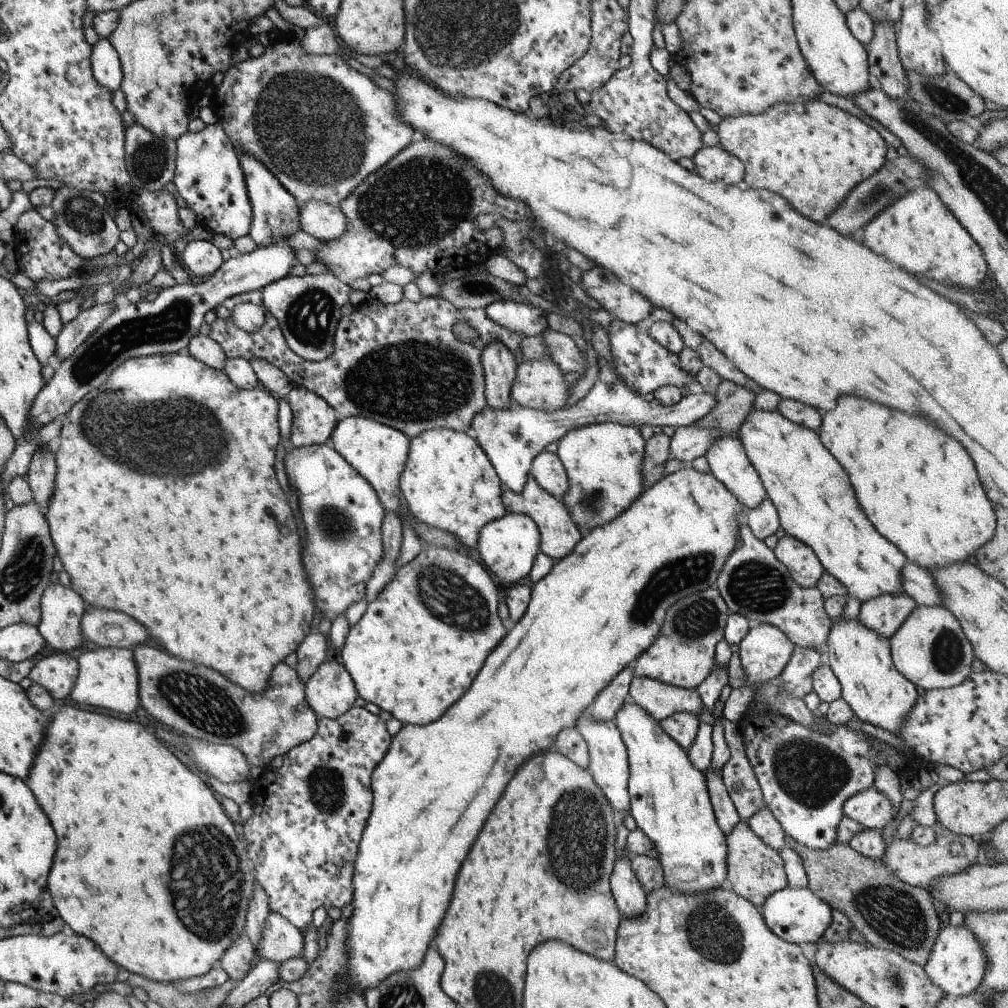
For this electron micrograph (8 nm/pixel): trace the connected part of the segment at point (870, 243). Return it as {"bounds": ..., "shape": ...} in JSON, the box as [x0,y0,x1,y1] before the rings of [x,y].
{"bounds":[858,187,989,289],"shape":[[[915,187],[881,209],[858,234],[863,246],[885,256],[893,264],[907,266],[909,272],[936,280],[975,289],[989,276],[979,245],[947,210],[931,187]]]}

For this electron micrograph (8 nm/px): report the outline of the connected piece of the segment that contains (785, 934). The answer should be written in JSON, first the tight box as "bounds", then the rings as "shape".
{"bounds":[758,886,832,945],"shape":[[[786,886],[765,897],[758,910],[770,931],[796,945],[816,944],[832,919],[830,906],[808,888]]]}

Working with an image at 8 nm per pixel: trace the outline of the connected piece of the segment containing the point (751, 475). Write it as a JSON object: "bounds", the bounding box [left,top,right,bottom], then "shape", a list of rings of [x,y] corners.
{"bounds":[704,435,767,507],"shape":[[[719,435],[704,452],[709,472],[745,507],[757,506],[767,497],[736,435]]]}

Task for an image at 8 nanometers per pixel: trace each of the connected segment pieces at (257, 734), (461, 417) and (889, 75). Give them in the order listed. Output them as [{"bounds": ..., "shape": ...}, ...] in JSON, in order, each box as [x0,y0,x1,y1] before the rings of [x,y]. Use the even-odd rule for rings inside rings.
[{"bounds":[132,645,318,768],"shape":[[[139,645],[132,650],[132,657],[138,676],[138,699],[145,712],[169,726],[171,730],[179,730],[181,736],[201,739],[211,744],[229,745],[240,750],[246,761],[252,766],[267,768],[270,760],[279,754],[284,755],[290,748],[307,742],[316,731],[318,719],[315,713],[307,707],[304,697],[304,684],[300,682],[295,669],[287,664],[278,662],[269,673],[262,693],[250,693],[239,685],[225,680],[211,668],[196,665],[192,662],[183,662],[179,658],[167,656],[153,646]]]},{"bounds":[208,297,522,439],"shape":[[[421,297],[418,302],[411,302],[407,299],[401,299],[396,303],[380,303],[377,300],[369,300],[365,303],[359,304],[354,308],[353,312],[348,316],[342,316],[337,321],[333,340],[332,340],[332,351],[327,355],[323,360],[320,361],[306,361],[303,360],[300,356],[297,356],[294,352],[289,350],[289,347],[284,341],[281,329],[279,328],[278,322],[275,320],[273,315],[265,312],[263,324],[258,328],[257,331],[245,332],[239,327],[235,326],[235,323],[231,318],[219,318],[215,317],[213,322],[210,324],[210,329],[208,331],[208,337],[212,338],[223,350],[226,358],[242,358],[245,360],[253,360],[253,358],[263,358],[269,362],[271,366],[278,368],[281,372],[289,379],[289,382],[293,387],[302,389],[307,389],[308,391],[313,392],[318,397],[321,397],[325,402],[333,408],[336,412],[337,419],[347,417],[356,417],[360,416],[363,418],[368,418],[381,424],[390,426],[399,432],[402,432],[408,439],[417,436],[421,431],[427,429],[440,429],[441,427],[446,429],[453,429],[462,433],[467,432],[470,427],[470,422],[472,421],[473,416],[477,414],[480,410],[483,410],[483,407],[486,406],[486,400],[483,394],[484,391],[484,381],[483,381],[483,369],[480,365],[480,352],[483,347],[486,347],[486,344],[489,341],[501,341],[509,350],[510,353],[514,356],[516,362],[522,359],[520,356],[520,345],[521,337],[520,333],[512,333],[500,327],[498,324],[495,324],[492,320],[487,318],[484,309],[456,309],[450,302],[447,302],[445,299],[439,297]],[[457,322],[465,322],[471,330],[475,330],[477,334],[471,334],[469,342],[461,342],[455,332],[453,332],[453,326],[457,326]]]},{"bounds":[866,19,907,97],"shape":[[[883,19],[873,24],[872,39],[866,44],[868,73],[888,97],[907,97],[907,81],[898,57],[895,25]]]}]

